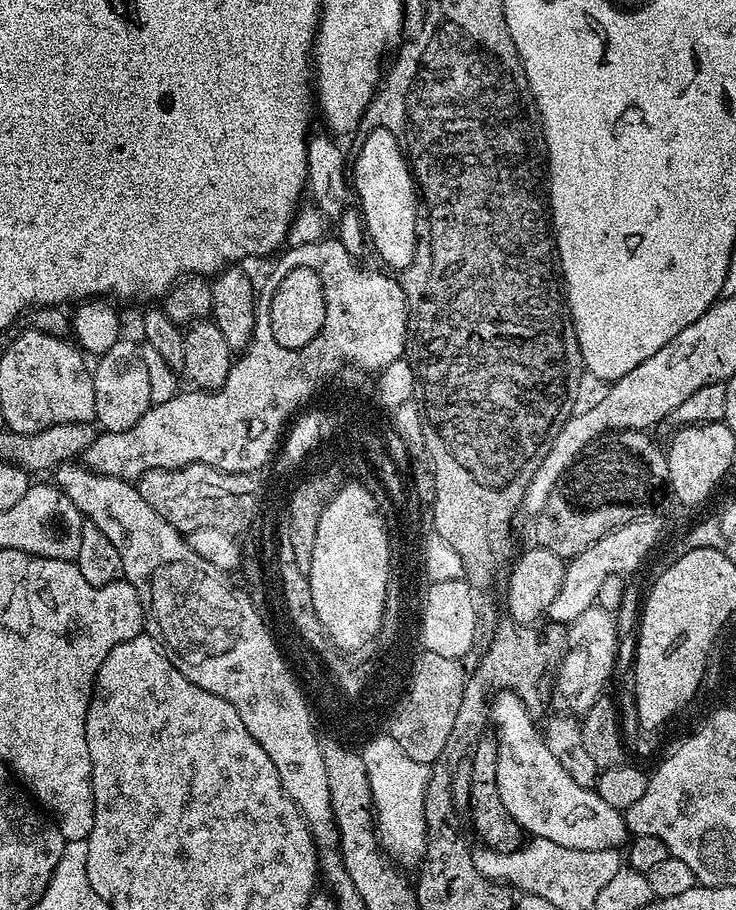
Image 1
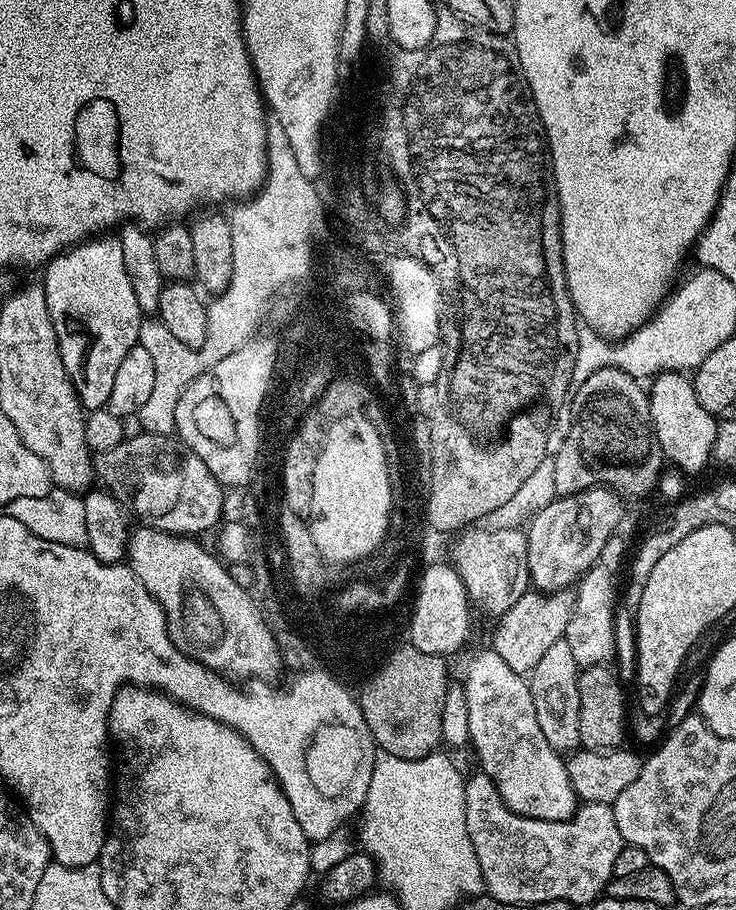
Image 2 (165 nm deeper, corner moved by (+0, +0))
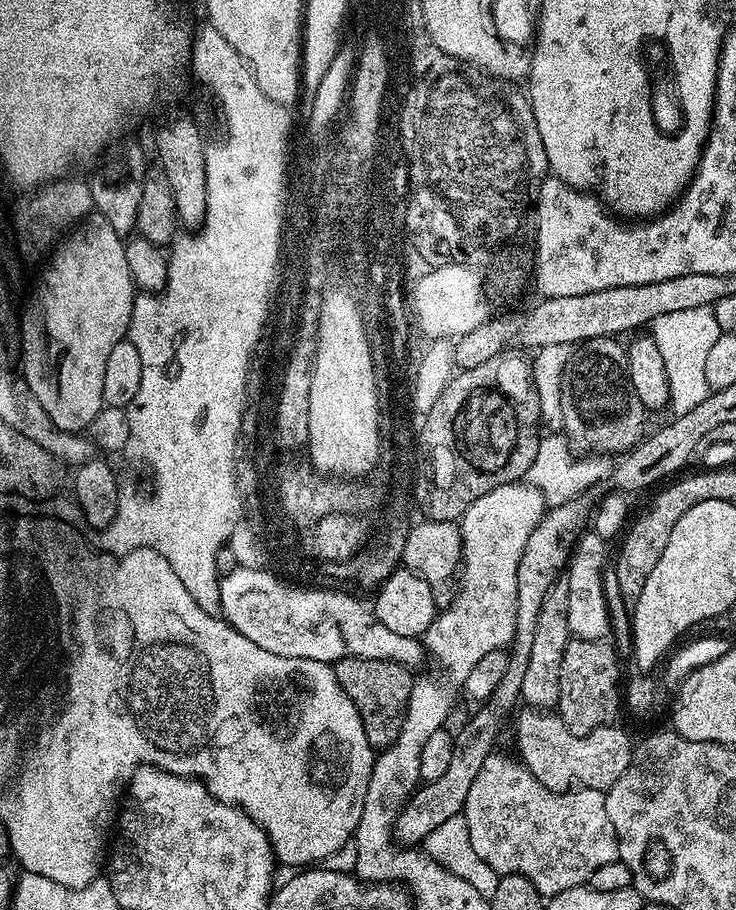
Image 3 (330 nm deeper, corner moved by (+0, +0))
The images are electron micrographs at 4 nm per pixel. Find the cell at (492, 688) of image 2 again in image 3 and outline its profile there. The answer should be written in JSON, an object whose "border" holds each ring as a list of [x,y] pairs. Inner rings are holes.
{"border":[[[236,568],[233,572],[223,573],[220,583],[219,611],[223,619],[234,626],[250,642],[270,650],[270,654],[282,654],[282,658],[310,658],[314,662],[335,665],[342,658],[370,658],[371,660],[389,660],[409,670],[416,670],[426,660],[426,649],[415,636],[394,634],[376,617],[375,607],[348,592],[335,592],[332,588],[303,588],[300,584],[291,584],[264,568]]]}

